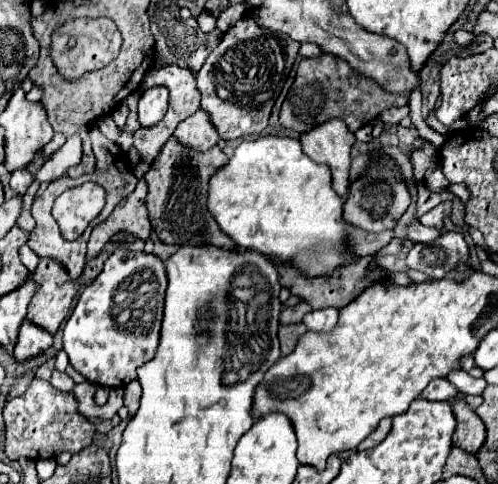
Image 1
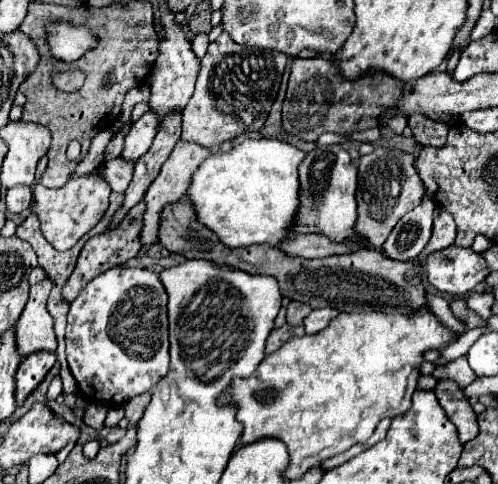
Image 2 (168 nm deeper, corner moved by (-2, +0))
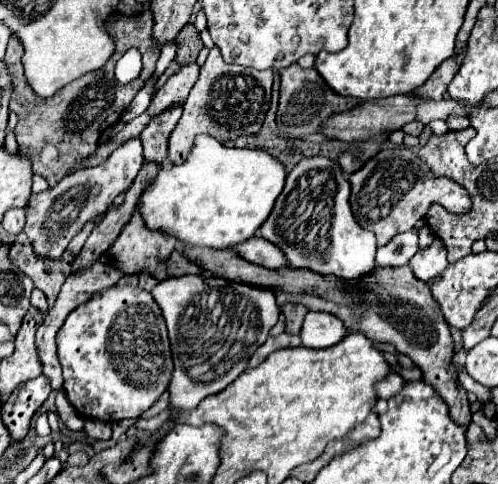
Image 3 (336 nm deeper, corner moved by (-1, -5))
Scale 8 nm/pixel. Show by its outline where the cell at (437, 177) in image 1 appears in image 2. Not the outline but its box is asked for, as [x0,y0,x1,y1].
[419,205,457,264]

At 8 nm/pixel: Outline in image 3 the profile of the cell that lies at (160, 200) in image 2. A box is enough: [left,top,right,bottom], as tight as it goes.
[108,211,182,279]

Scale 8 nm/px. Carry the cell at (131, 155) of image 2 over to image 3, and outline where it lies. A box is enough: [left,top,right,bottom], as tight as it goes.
[24,137,144,259]

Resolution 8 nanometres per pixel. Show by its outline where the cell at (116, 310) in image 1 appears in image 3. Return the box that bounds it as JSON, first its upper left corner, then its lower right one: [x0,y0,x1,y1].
[56,285,172,423]

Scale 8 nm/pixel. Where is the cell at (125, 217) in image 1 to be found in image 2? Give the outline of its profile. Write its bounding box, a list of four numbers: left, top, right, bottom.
[61,202,141,302]

